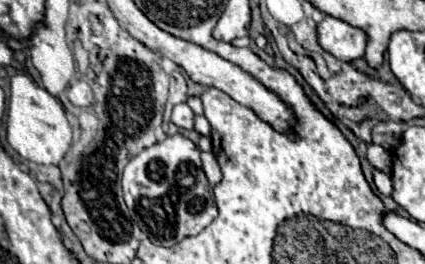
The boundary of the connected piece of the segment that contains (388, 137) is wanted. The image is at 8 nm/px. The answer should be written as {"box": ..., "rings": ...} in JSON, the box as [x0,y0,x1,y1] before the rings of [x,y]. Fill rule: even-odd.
{"box":[371,120,403,152],"rings":[[[381,120],[379,124],[373,126],[371,136],[373,136],[373,144],[379,144],[385,150],[393,152],[401,144],[401,138],[403,138],[403,122]]]}

